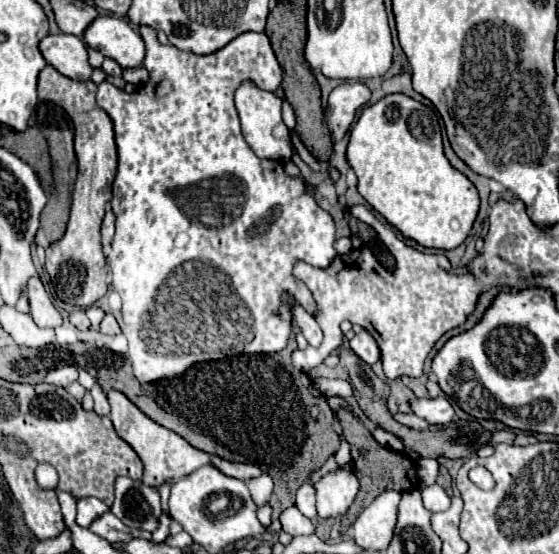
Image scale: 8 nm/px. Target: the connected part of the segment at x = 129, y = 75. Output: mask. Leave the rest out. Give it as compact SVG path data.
M141 66L141 68L123 70L122 77L126 82L140 86L140 84L145 84L148 81L149 74L148 71Z

